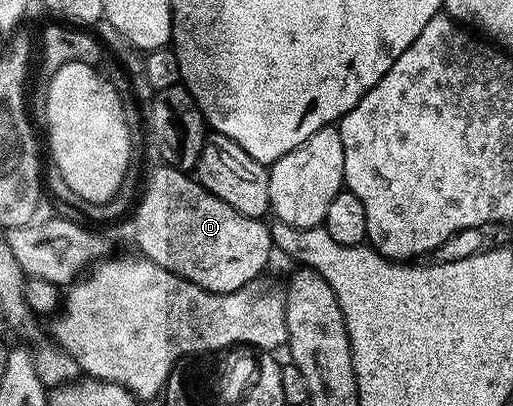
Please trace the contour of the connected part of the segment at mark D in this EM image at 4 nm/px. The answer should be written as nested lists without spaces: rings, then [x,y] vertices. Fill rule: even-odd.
[[[157,165],[150,175],[148,172],[132,217],[133,235],[137,238],[138,249],[141,250],[138,252],[144,258],[211,293],[226,295],[235,289],[243,289],[243,285],[247,285],[266,270],[264,267],[268,265],[269,254],[273,251],[273,235],[265,221],[252,219],[231,209],[227,201],[219,201],[219,197],[203,189],[203,185],[192,174],[176,171],[174,167]]]

